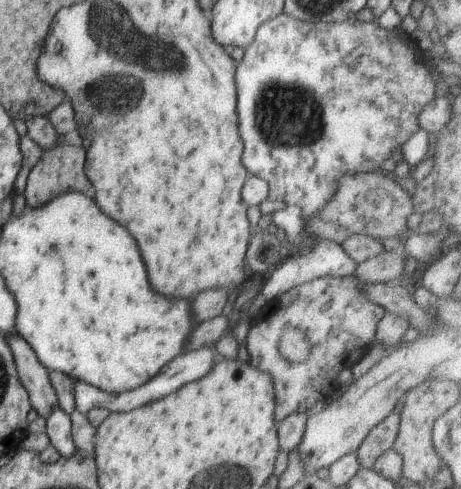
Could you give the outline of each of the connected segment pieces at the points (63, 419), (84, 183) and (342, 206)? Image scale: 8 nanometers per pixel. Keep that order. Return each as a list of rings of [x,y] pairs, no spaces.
[[[54,407],[45,418],[45,433],[50,444],[62,457],[71,457],[77,450],[71,437],[71,415],[62,409]]]
[[[56,145],[52,150],[43,152],[43,156],[30,170],[25,188],[25,200],[27,208],[33,209],[53,199],[60,192],[80,191],[94,196],[90,180],[84,176],[84,158],[86,152],[82,147],[73,145]]]
[[[378,170],[378,172],[358,172],[358,174],[340,176],[336,190],[329,201],[318,212],[305,220],[303,230],[309,235],[309,248],[298,253],[312,250],[322,240],[334,241],[340,245],[345,238],[353,234],[368,235],[377,241],[382,241],[384,238],[398,238],[404,241],[411,233],[406,227],[406,219],[413,211],[412,199],[405,184],[399,182],[393,175],[382,174],[382,171]]]

